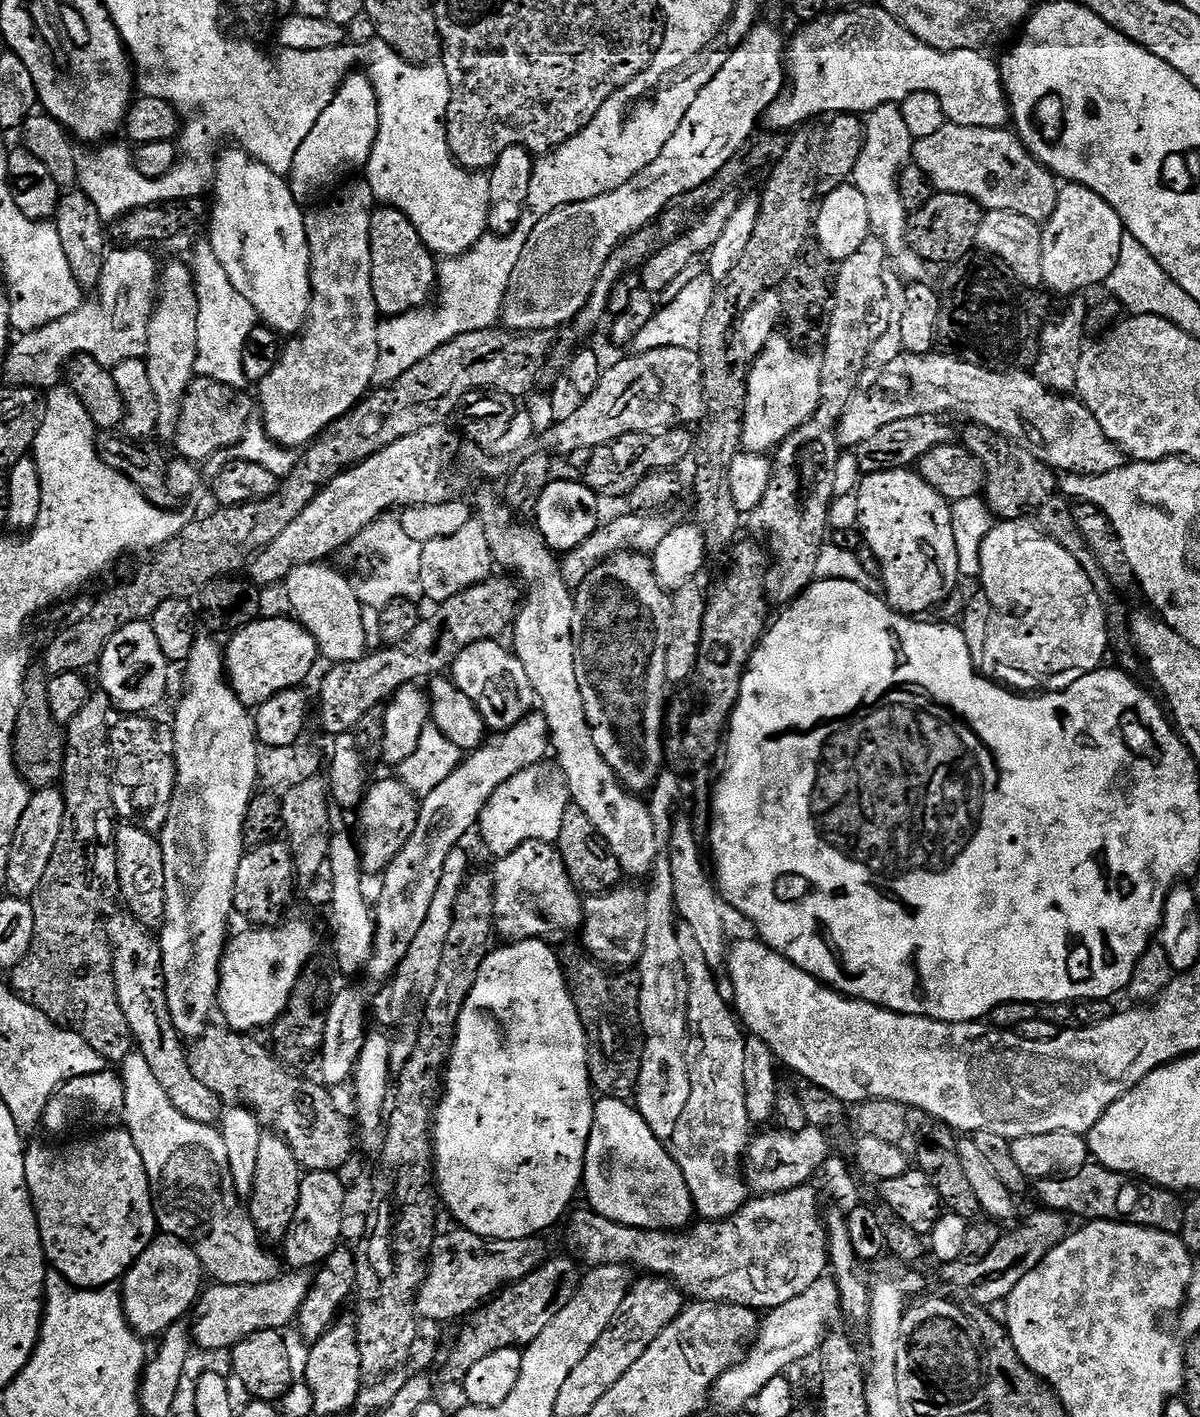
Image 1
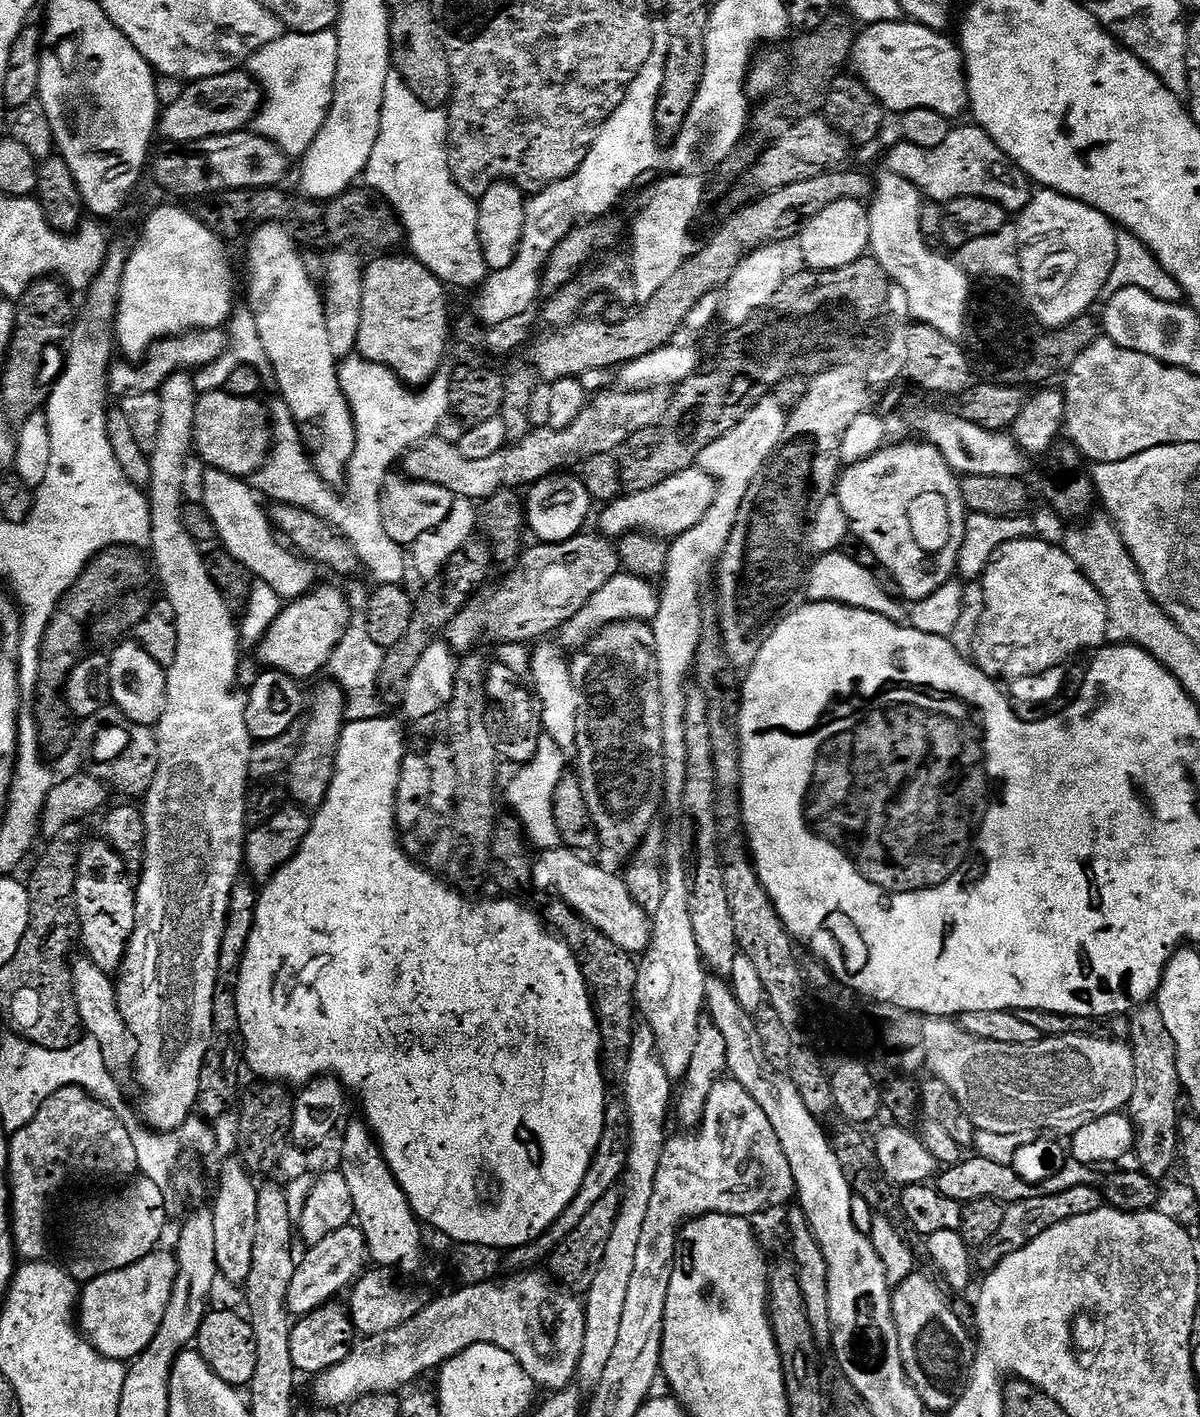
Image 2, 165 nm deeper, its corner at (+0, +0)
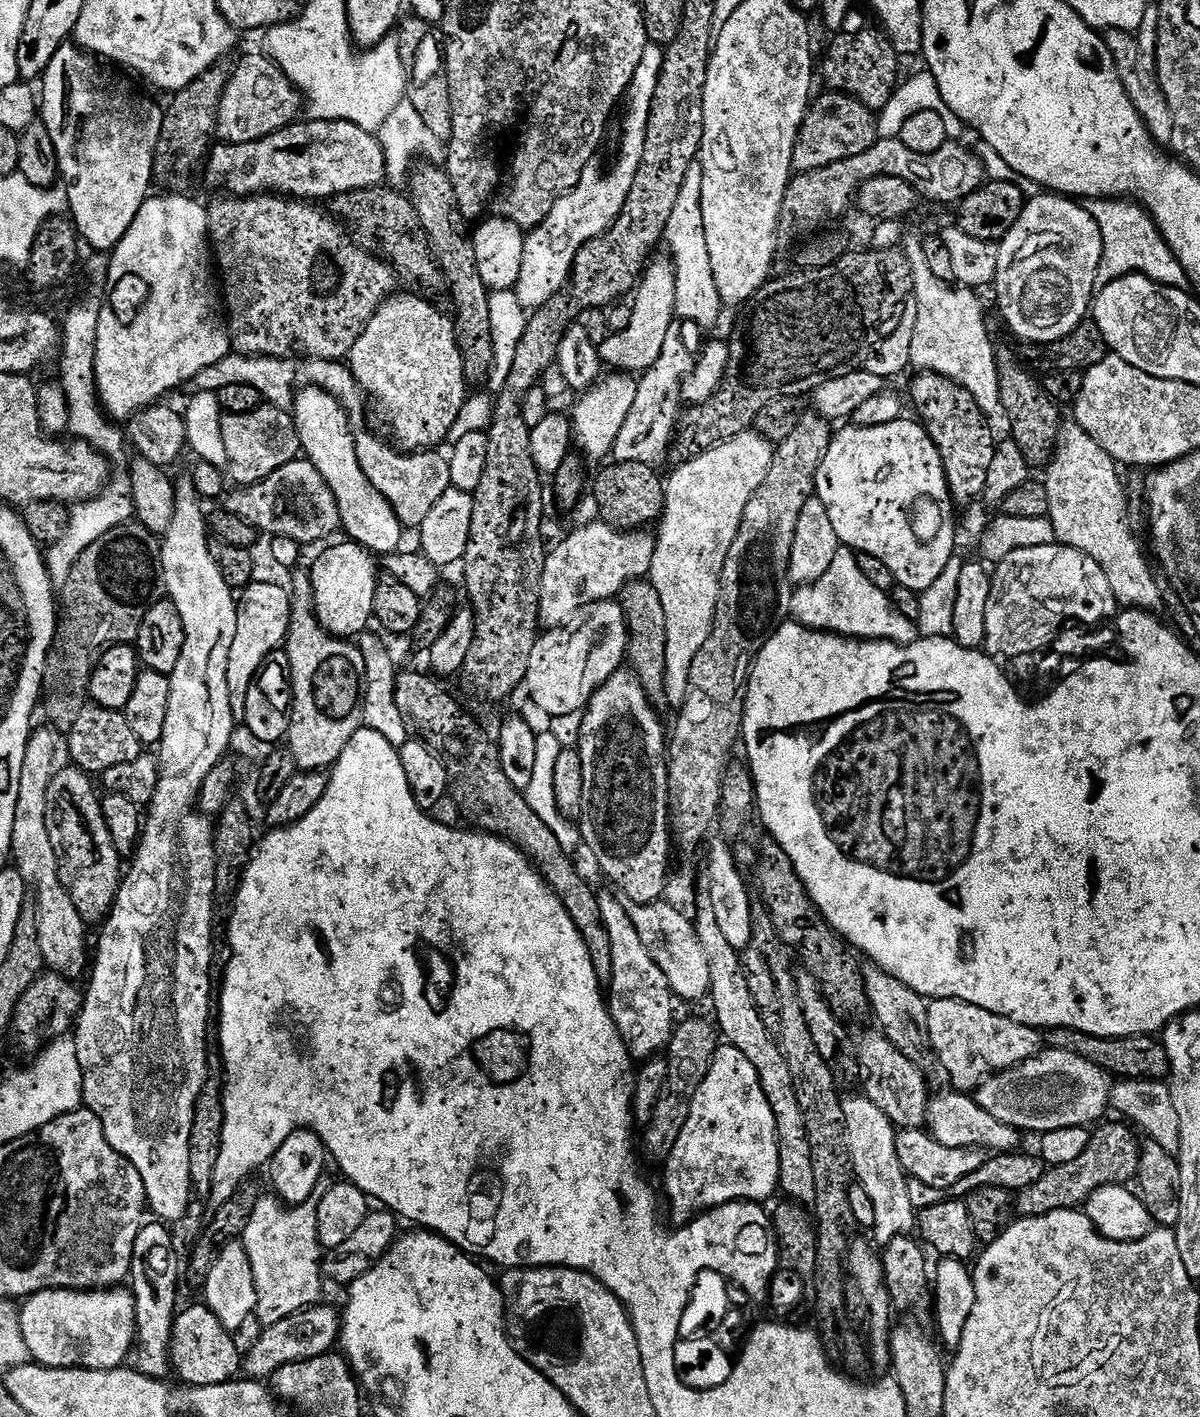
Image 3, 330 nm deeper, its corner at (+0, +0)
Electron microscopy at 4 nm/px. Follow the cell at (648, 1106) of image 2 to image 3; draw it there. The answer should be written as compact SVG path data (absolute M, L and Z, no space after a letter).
M600 896L602 922L606 926L606 934L610 934L612 955L612 978L606 984L606 1003L633 1061L645 1062L663 1053L672 1040L674 997L666 974L662 974L658 962L650 958L650 950L642 946L642 938L638 938L638 930L634 930L625 901L616 896Z

